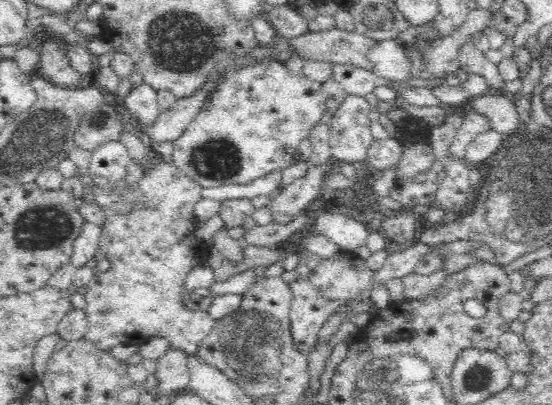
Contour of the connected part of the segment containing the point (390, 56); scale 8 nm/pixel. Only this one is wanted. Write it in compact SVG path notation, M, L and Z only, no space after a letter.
M380 40L374 47L370 58L376 66L376 72L383 77L397 81L412 81L414 66L408 52L394 40Z

